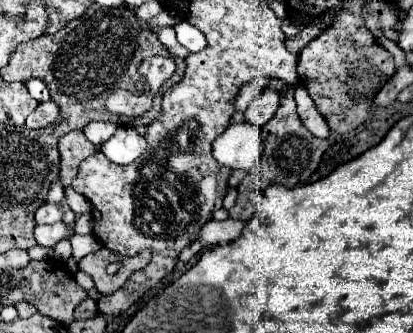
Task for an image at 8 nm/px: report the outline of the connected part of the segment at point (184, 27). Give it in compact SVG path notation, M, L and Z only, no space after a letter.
M181 20L177 26L175 26L175 32L177 32L177 40L181 46L185 46L189 52L199 52L205 48L207 40L203 36L203 32L199 32L193 24L189 24L187 20Z

